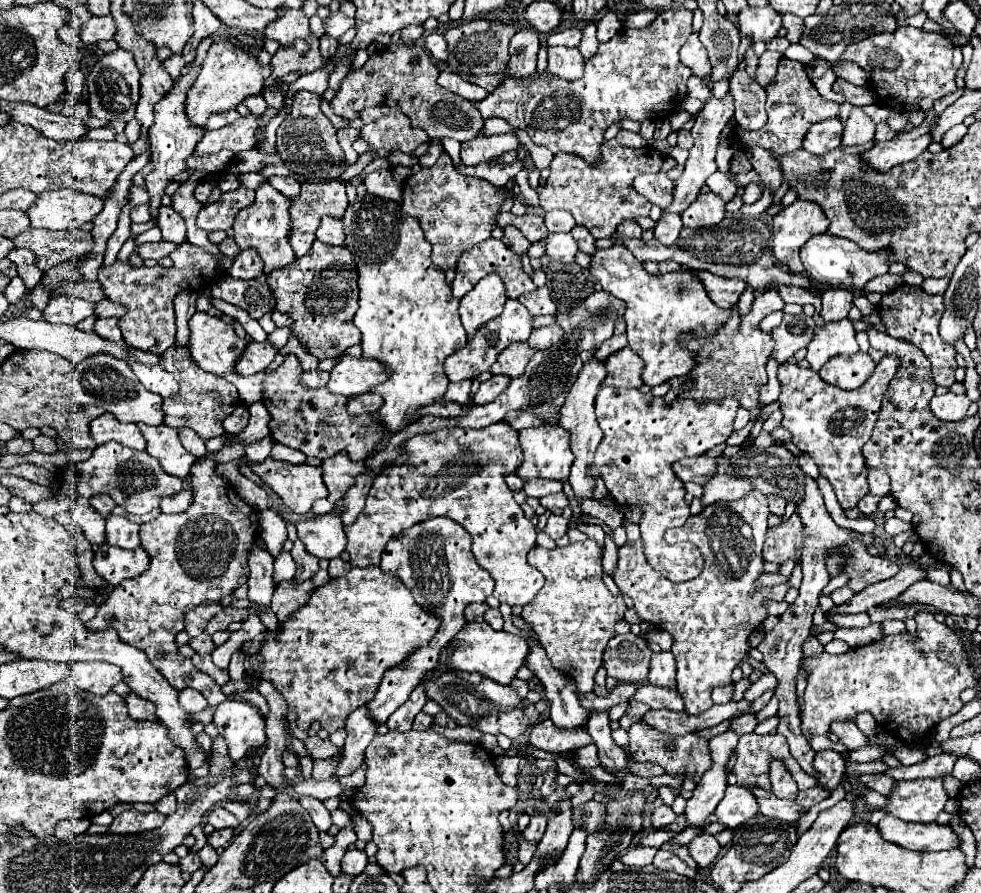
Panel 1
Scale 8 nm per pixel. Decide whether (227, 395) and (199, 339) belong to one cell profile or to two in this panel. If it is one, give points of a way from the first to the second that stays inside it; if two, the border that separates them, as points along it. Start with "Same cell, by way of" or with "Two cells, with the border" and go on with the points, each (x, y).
Two cells, with the border (187, 346), (190, 349), (191, 359), (200, 368), (202, 368), (202, 370), (205, 370), (206, 372), (209, 372), (210, 374), (219, 377), (226, 377)

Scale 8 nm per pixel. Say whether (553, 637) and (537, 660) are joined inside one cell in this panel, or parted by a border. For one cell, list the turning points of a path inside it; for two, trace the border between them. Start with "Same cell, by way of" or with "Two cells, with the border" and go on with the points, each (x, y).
Two cells, with the border (539, 642), (544, 647), (544, 650), (546, 650), (552, 666), (563, 674), (571, 676), (571, 679), (576, 681), (577, 696), (579, 698)

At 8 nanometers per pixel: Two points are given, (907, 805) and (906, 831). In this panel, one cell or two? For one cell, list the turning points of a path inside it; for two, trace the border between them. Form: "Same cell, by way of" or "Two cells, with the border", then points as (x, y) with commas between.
Two cells, with the border (887, 815), (892, 815), (896, 818), (900, 818), (900, 820), (904, 820), (904, 822), (917, 822), (922, 824), (929, 824), (936, 821)

